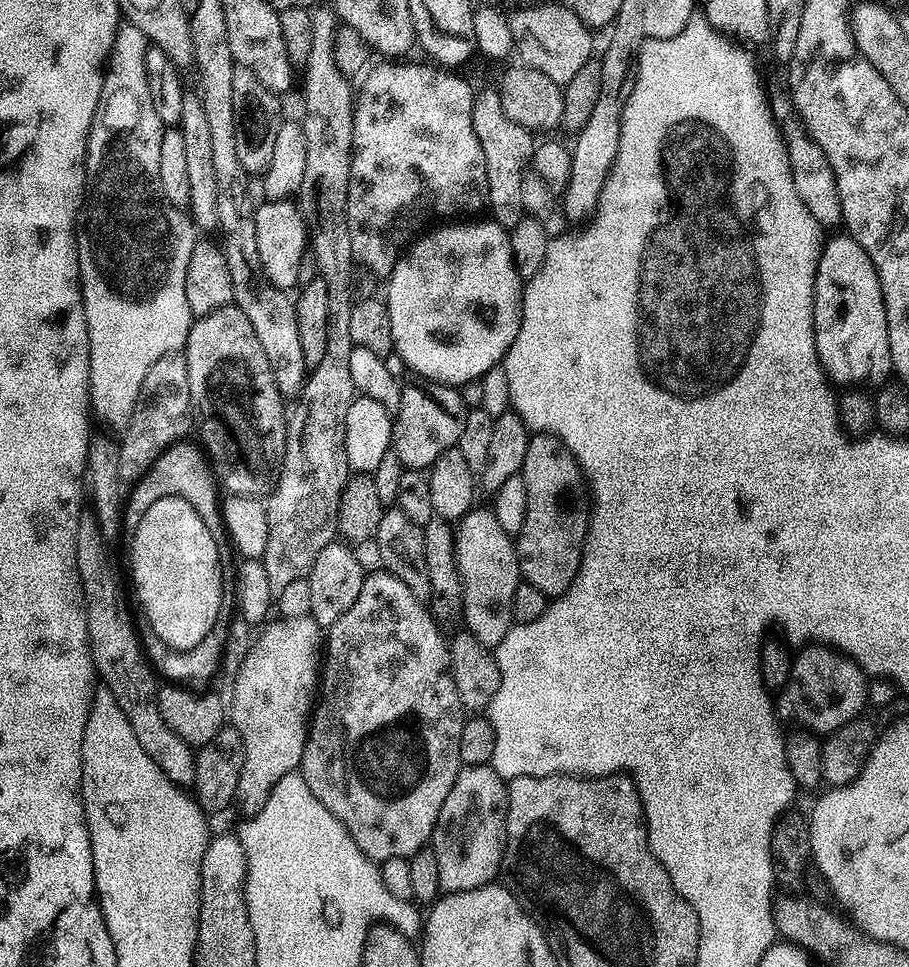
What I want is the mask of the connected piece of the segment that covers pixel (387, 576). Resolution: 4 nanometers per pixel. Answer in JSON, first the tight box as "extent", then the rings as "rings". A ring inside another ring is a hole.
{"extent":[299,570,466,862],"rings":[[[377,570],[369,571],[362,582],[362,591],[358,593],[358,599],[338,622],[334,622],[326,629],[326,647],[322,652],[322,679],[318,685],[318,703],[310,717],[308,726],[308,741],[304,747],[304,753],[300,759],[299,771],[306,778],[306,786],[314,790],[314,798],[346,826],[350,838],[370,859],[377,862],[386,858],[402,858],[414,855],[419,848],[425,847],[432,839],[432,831],[438,822],[438,810],[442,810],[442,802],[446,802],[446,794],[450,794],[450,786],[454,786],[454,778],[458,778],[460,769],[460,755],[458,754],[458,742],[462,738],[462,726],[466,719],[466,713],[462,702],[458,698],[458,690],[454,686],[452,677],[452,659],[448,653],[449,641],[444,640],[442,631],[432,613],[428,611],[425,601],[414,598],[410,590],[406,590],[403,582],[398,582],[394,574]]]}

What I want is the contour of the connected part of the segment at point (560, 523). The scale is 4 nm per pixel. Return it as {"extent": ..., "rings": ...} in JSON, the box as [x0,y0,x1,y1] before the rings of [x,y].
{"extent":[515,434,590,598],"rings":[[[536,434],[526,446],[520,475],[526,482],[526,522],[515,537],[521,577],[550,598],[561,596],[574,582],[588,533],[590,489],[580,463],[558,437]]]}

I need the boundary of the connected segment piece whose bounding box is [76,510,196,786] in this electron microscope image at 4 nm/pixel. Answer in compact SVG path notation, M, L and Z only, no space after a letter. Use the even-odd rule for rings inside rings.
M91 510L81 511L76 539L76 569L84 595L92 664L96 668L99 683L111 690L122 714L126 714L126 722L130 722L130 730L134 730L134 738L138 738L142 750L146 750L146 754L150 754L150 758L158 762L160 769L175 784L191 785L196 773L194 749L191 744L182 742L182 738L178 738L178 734L174 734L174 730L170 730L166 722L162 722L162 714L156 701L157 677L140 644L133 609L128 609L127 602L120 597L120 580L112 569L108 544L109 541L96 521L96 513Z

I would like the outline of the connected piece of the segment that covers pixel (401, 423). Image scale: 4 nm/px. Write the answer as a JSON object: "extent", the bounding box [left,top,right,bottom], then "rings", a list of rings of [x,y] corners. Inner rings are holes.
{"extent":[391,379,470,470],"rings":[[[421,379],[420,384],[402,387],[402,402],[400,409],[394,414],[392,421],[391,451],[396,453],[401,465],[408,470],[427,470],[433,462],[446,450],[457,447],[462,434],[462,426],[466,426],[466,414],[470,410],[455,387],[447,384],[435,384],[433,380]]]}

